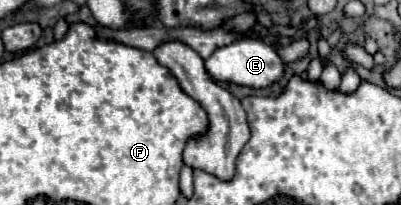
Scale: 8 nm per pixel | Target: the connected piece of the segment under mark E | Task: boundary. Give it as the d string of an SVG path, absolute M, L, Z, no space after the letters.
M244 38L244 40L230 44L230 46L218 48L206 60L206 70L218 82L232 82L238 86L248 86L248 88L260 90L260 88L268 88L268 86L276 84L284 76L284 62L276 54L276 50L272 46L268 46L264 40Z

